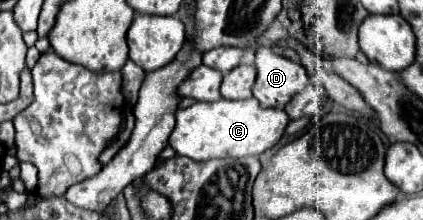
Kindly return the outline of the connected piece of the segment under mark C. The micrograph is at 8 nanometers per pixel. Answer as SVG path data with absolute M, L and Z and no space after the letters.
M256 98L226 100L218 102L196 102L176 112L176 128L170 134L170 146L180 154L196 162L212 158L242 158L258 156L272 148L288 126L288 114L278 108L260 108Z

